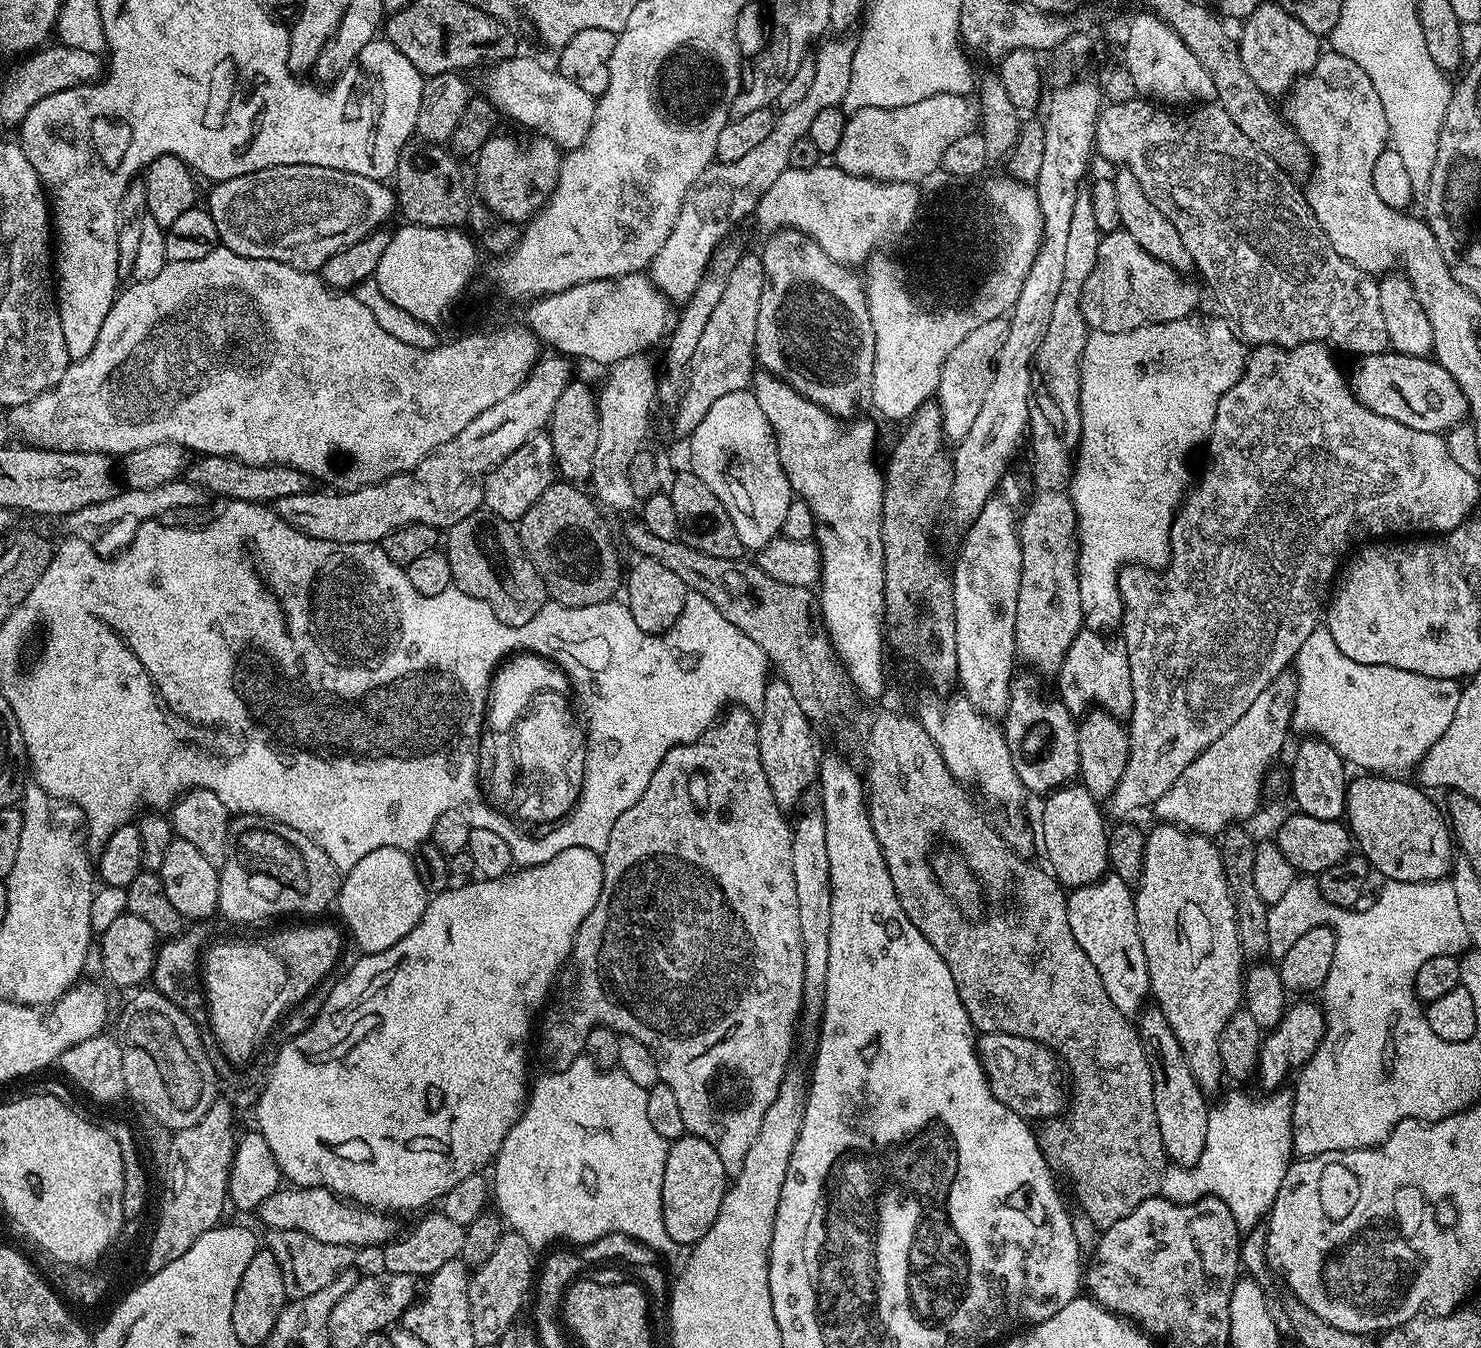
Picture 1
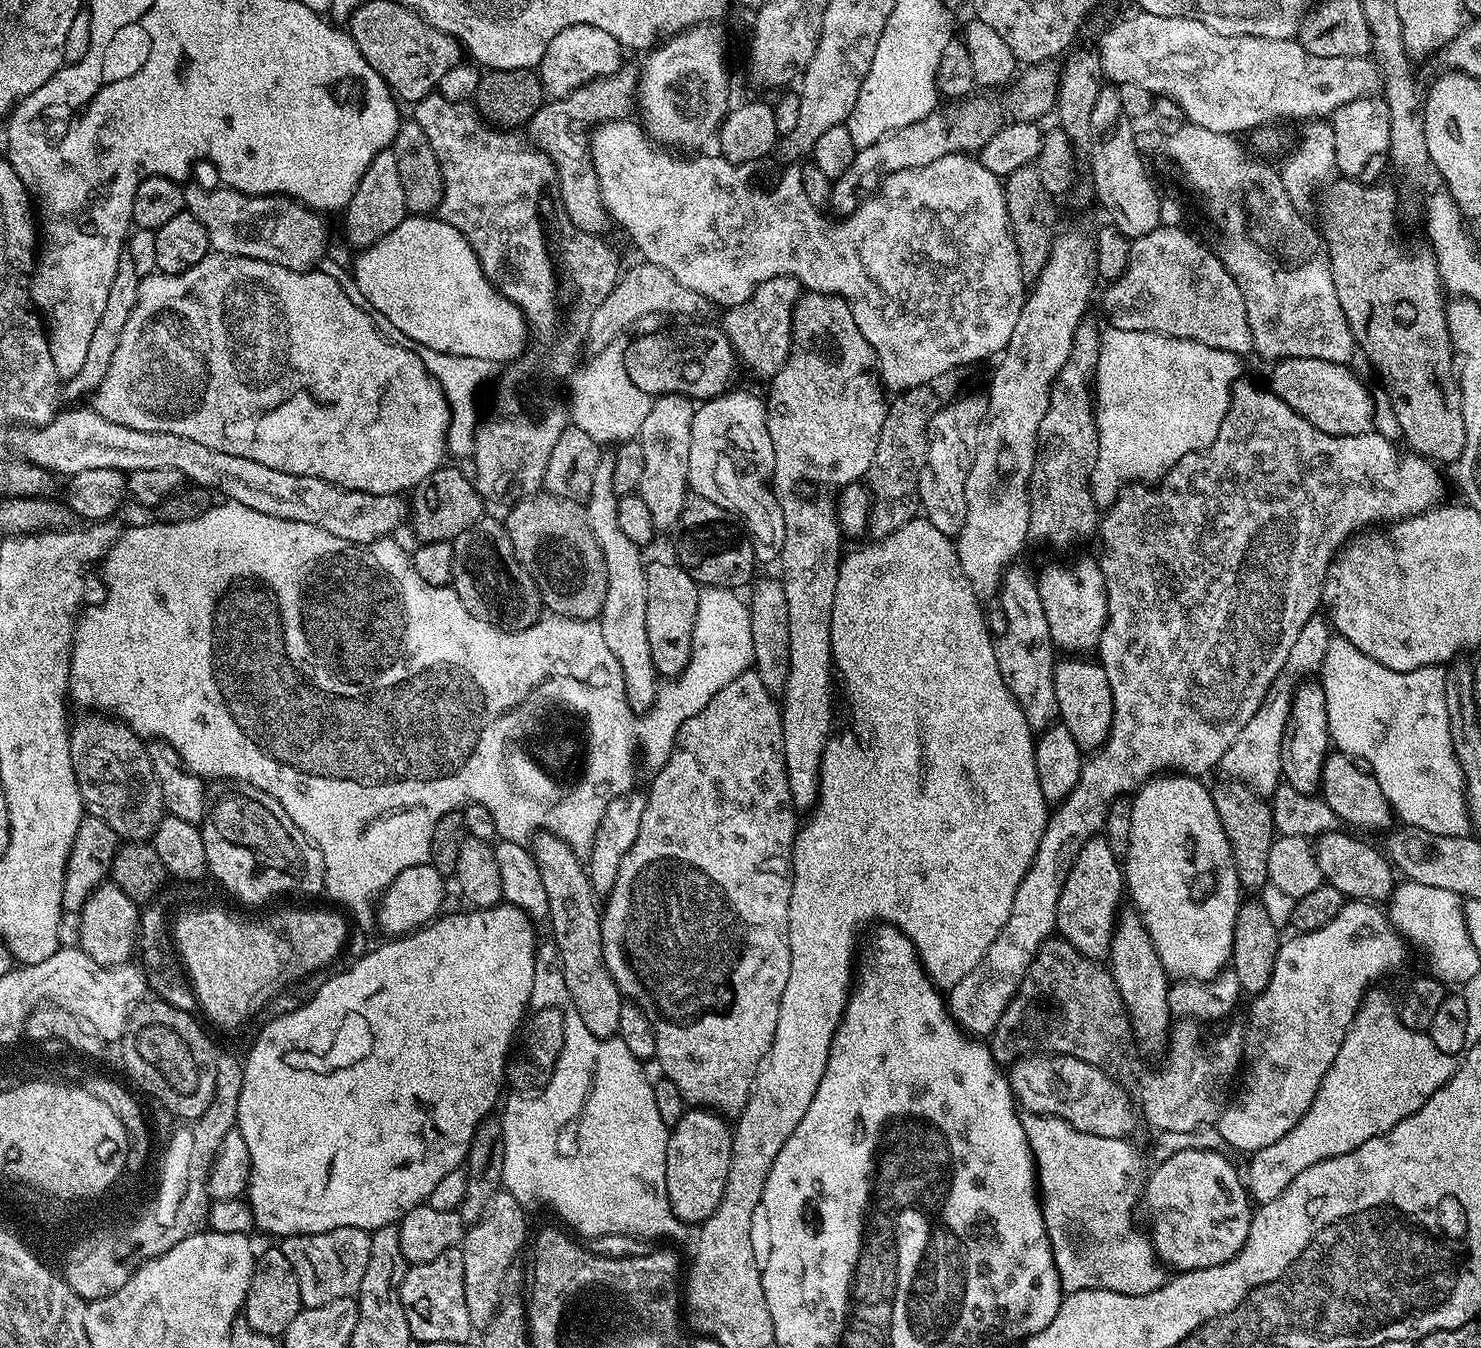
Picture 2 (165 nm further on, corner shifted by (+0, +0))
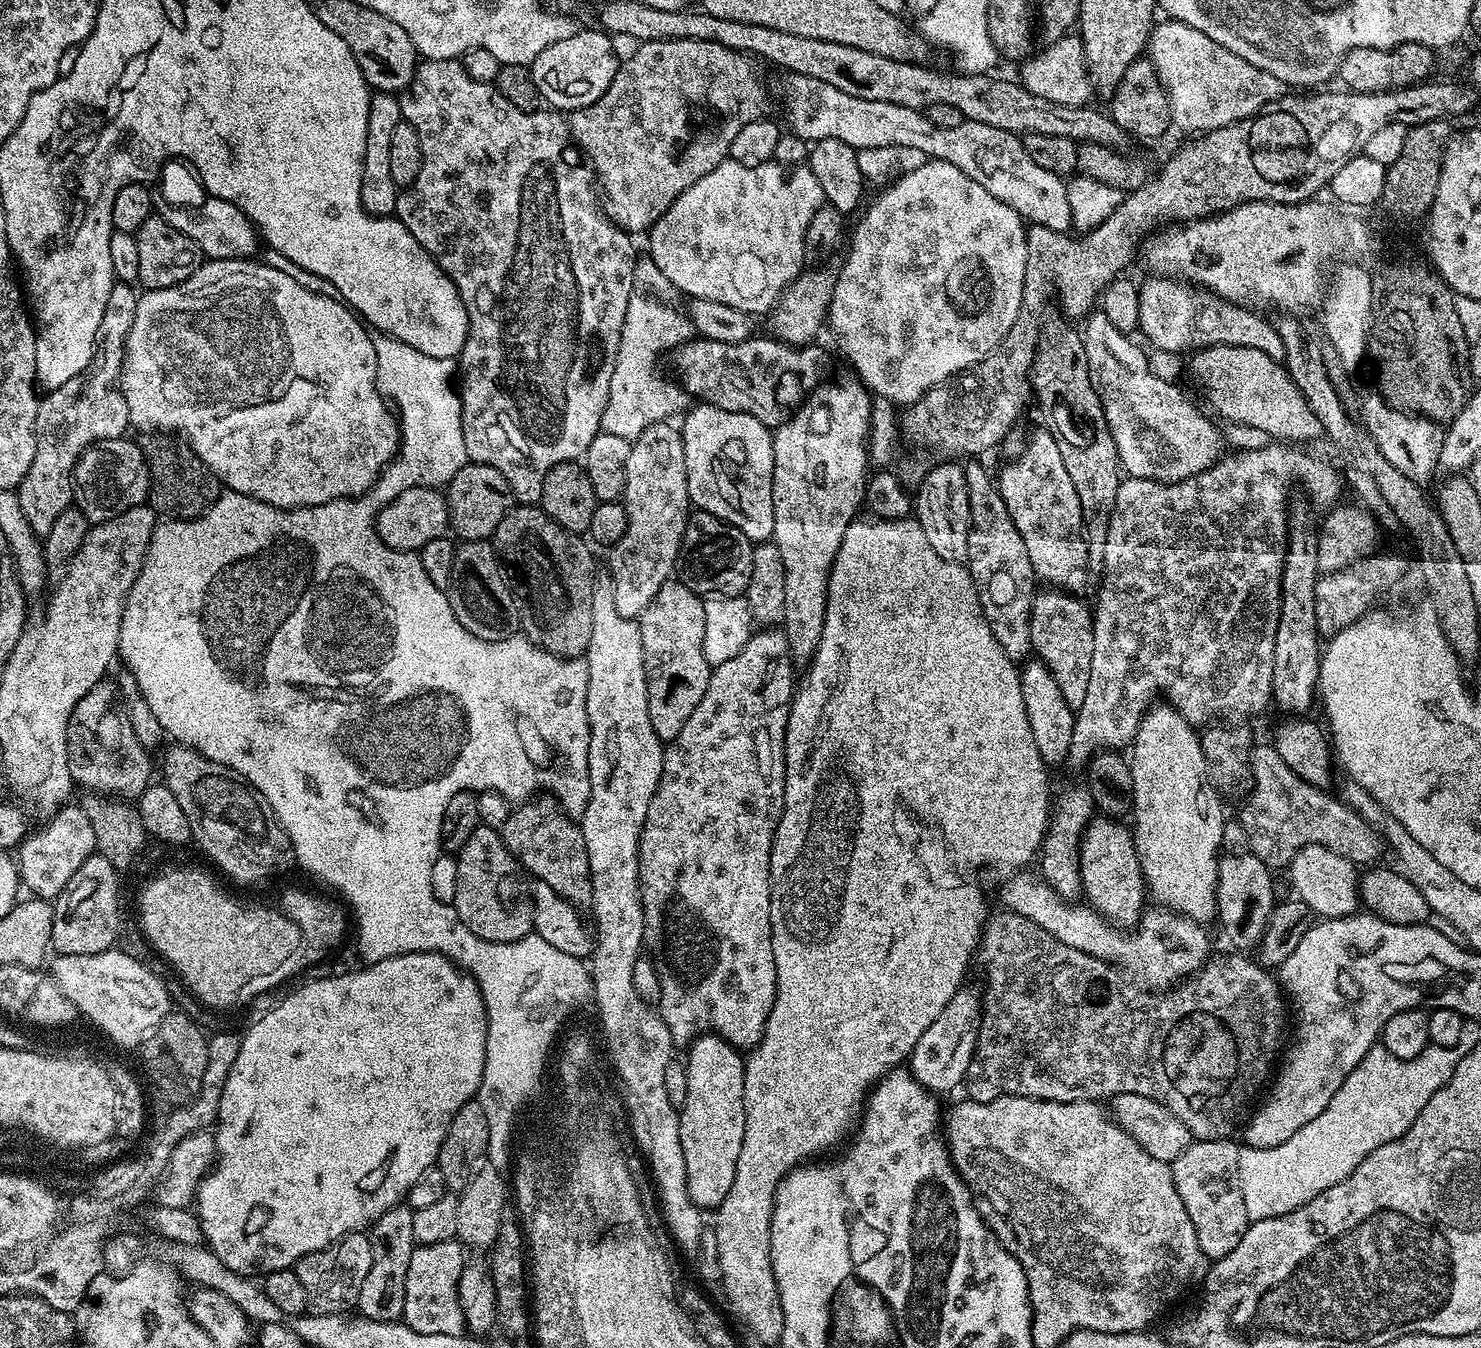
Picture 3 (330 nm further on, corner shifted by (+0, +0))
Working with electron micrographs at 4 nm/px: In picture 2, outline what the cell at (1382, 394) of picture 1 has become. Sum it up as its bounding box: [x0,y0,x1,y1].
[1270,358,1376,436]

